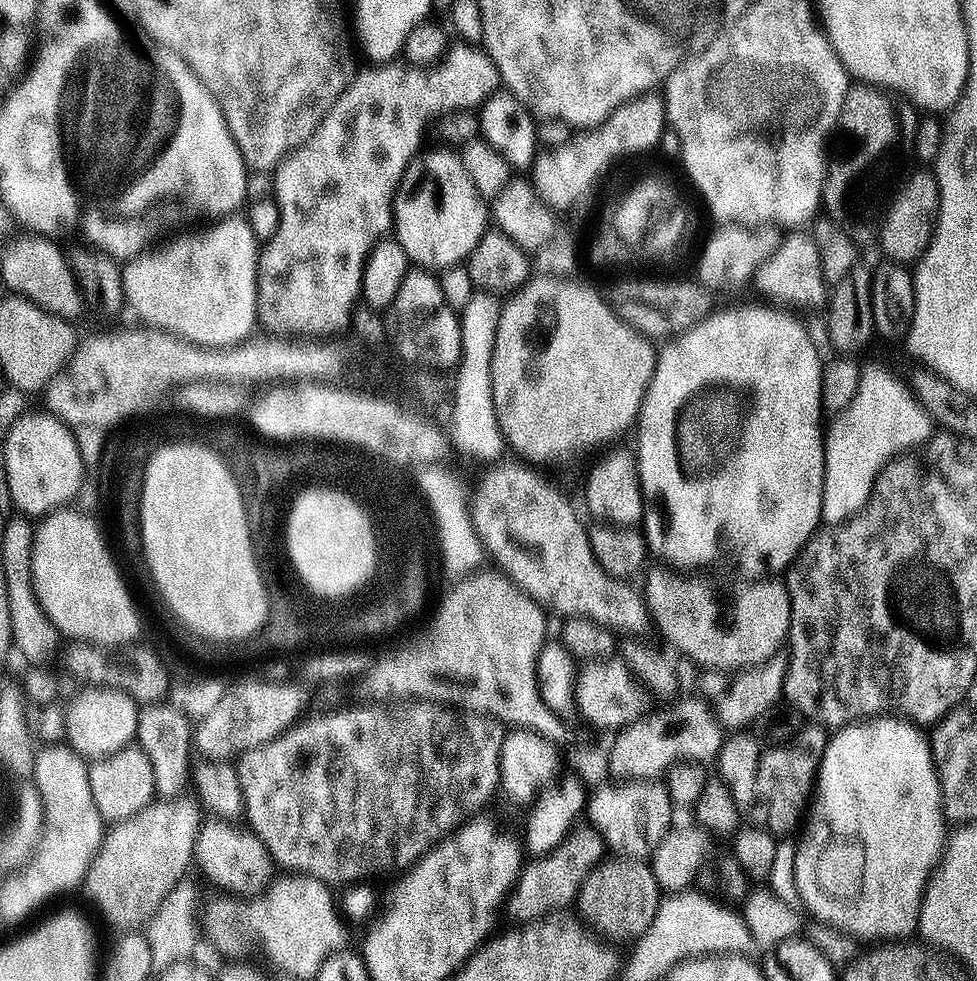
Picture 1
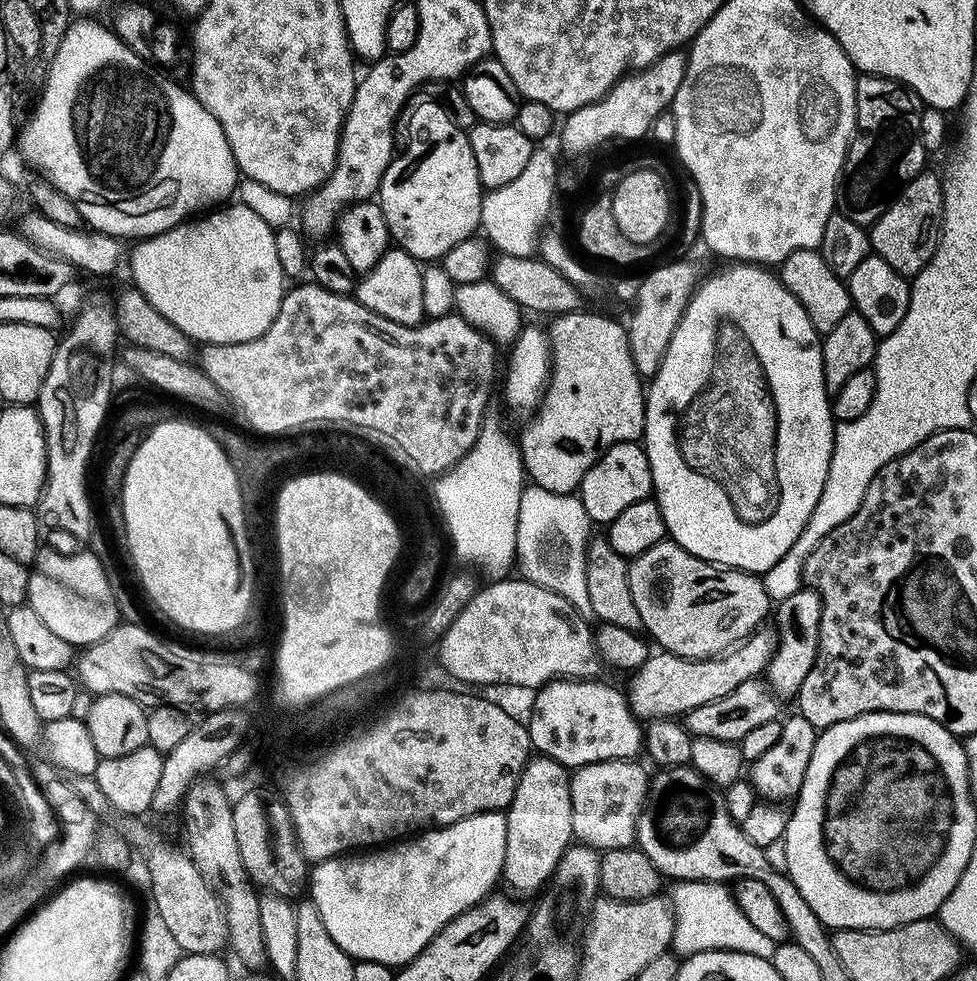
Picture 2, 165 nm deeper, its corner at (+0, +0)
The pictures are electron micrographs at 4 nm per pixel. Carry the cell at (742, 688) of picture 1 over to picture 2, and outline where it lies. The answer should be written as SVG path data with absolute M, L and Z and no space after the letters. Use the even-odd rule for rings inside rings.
M801 586L790 598L779 601L774 608L775 627L779 629L776 649L772 652L772 660L766 669L766 683L777 697L799 697L802 681L810 674L810 666L814 666L814 658L818 654L818 638L820 637L820 619L822 618L822 602L820 596L807 586Z

